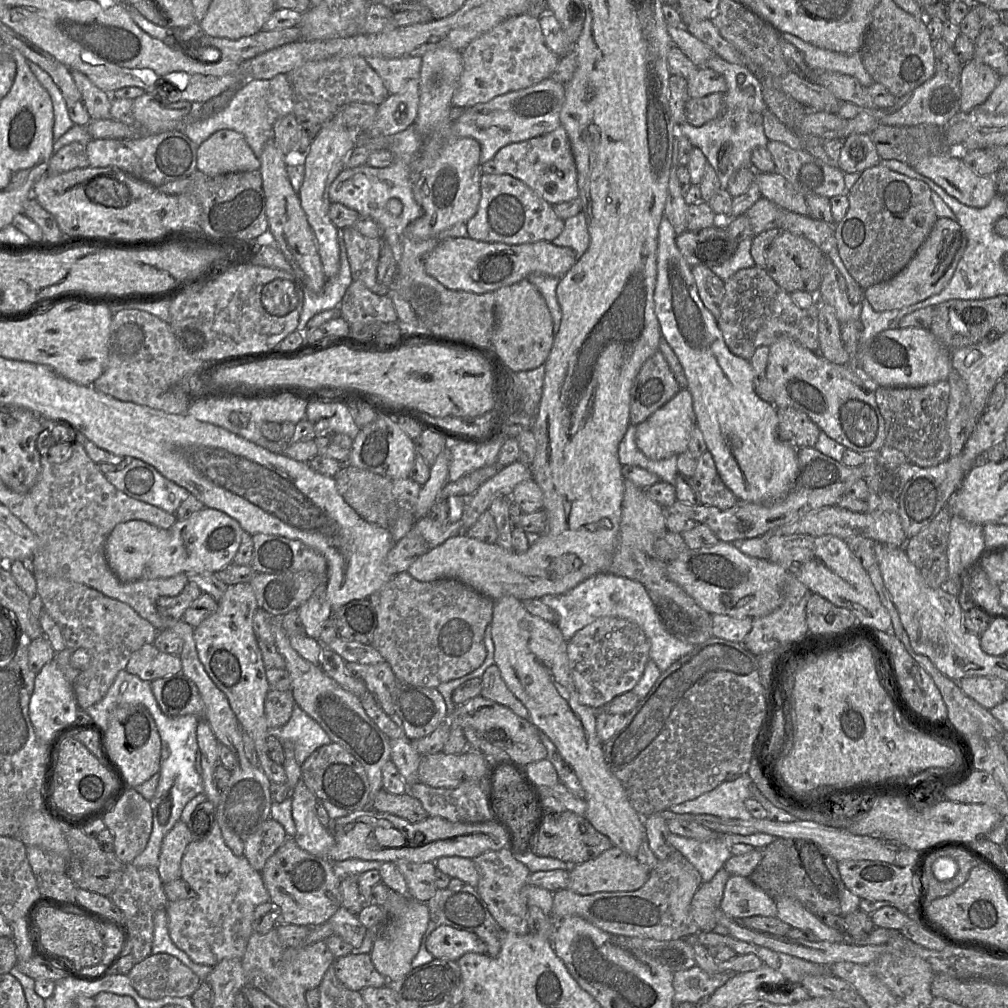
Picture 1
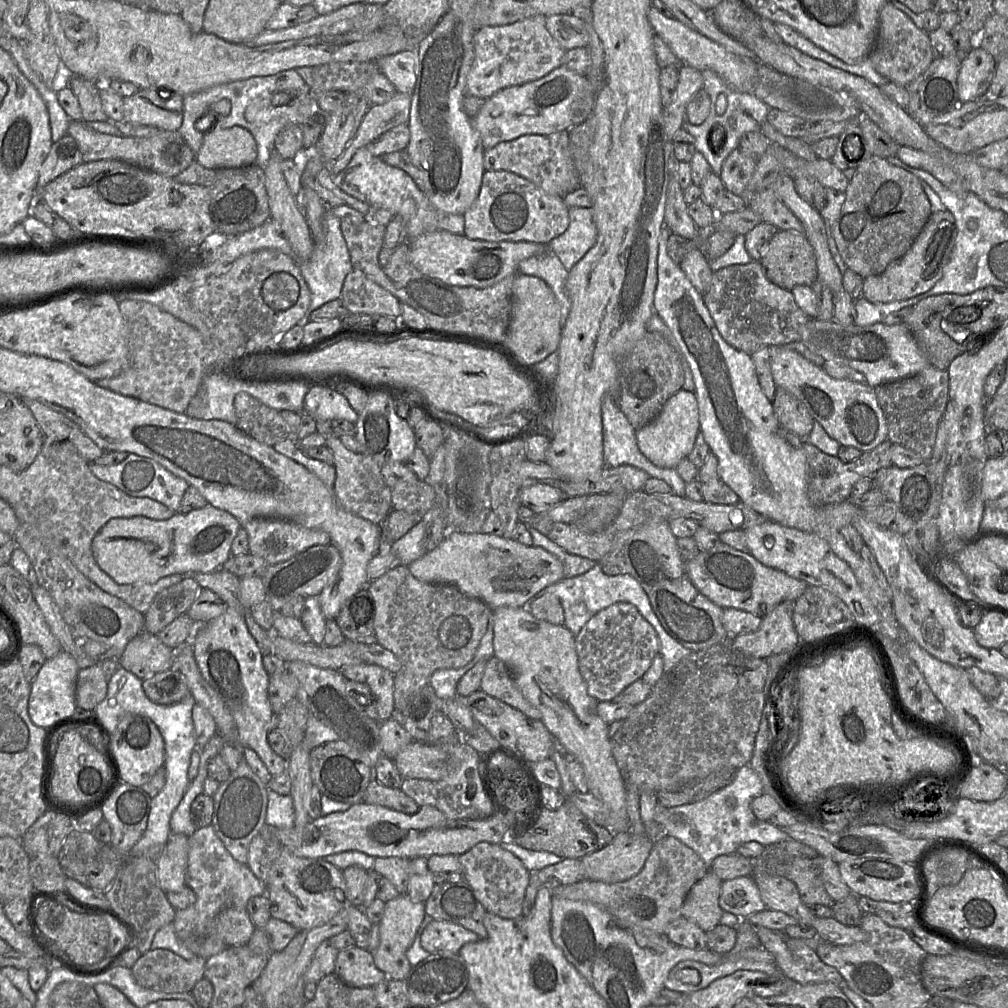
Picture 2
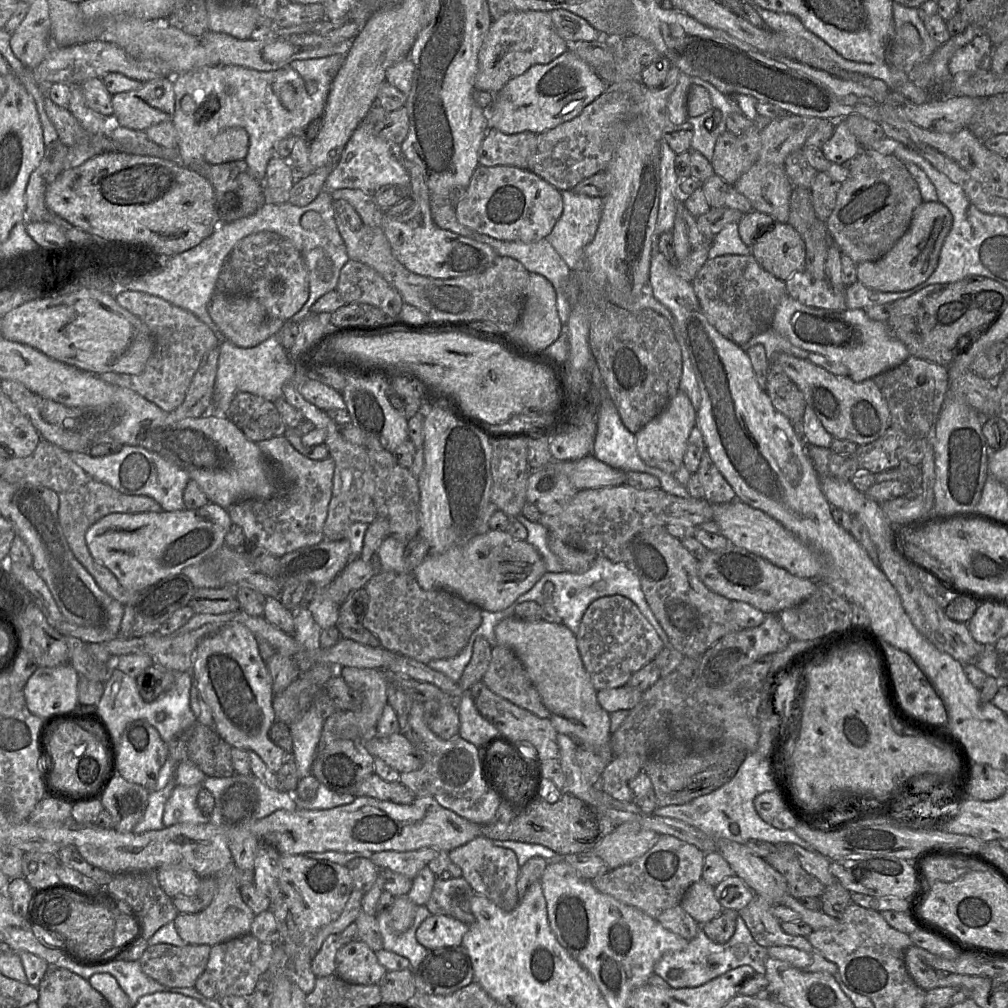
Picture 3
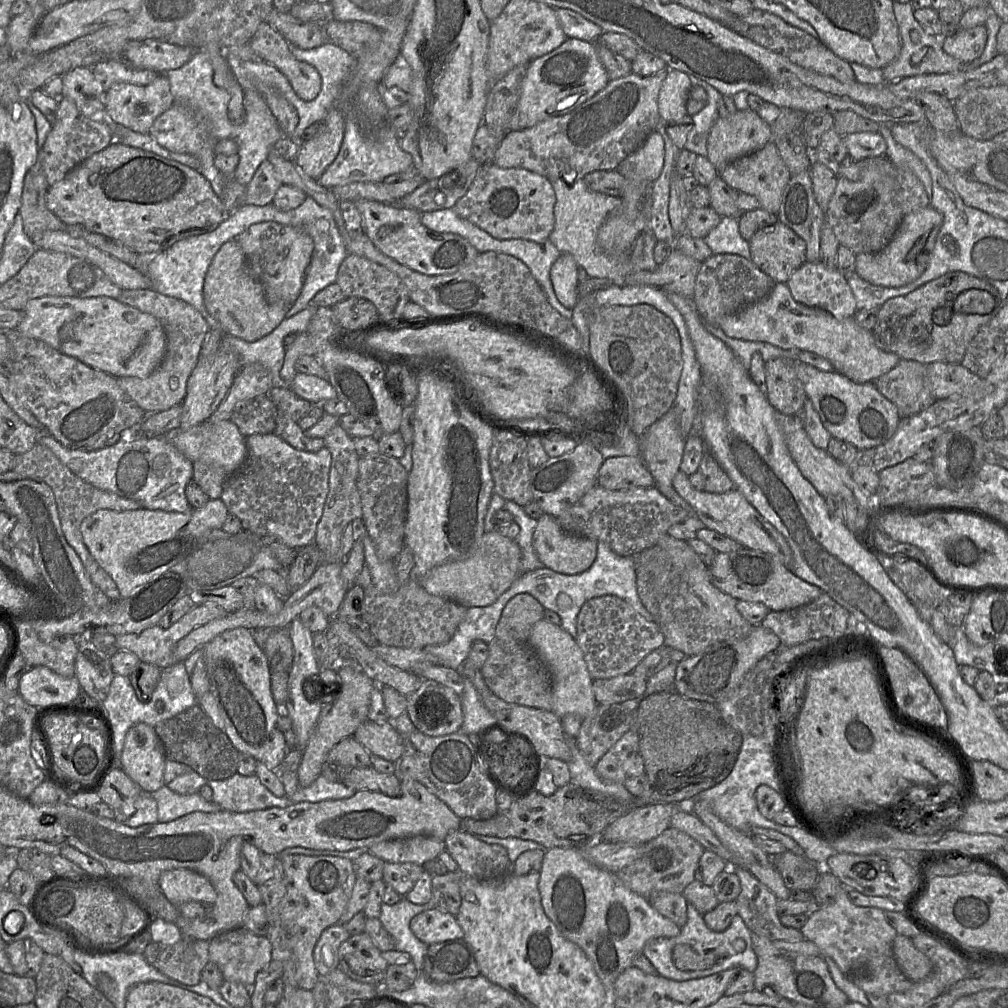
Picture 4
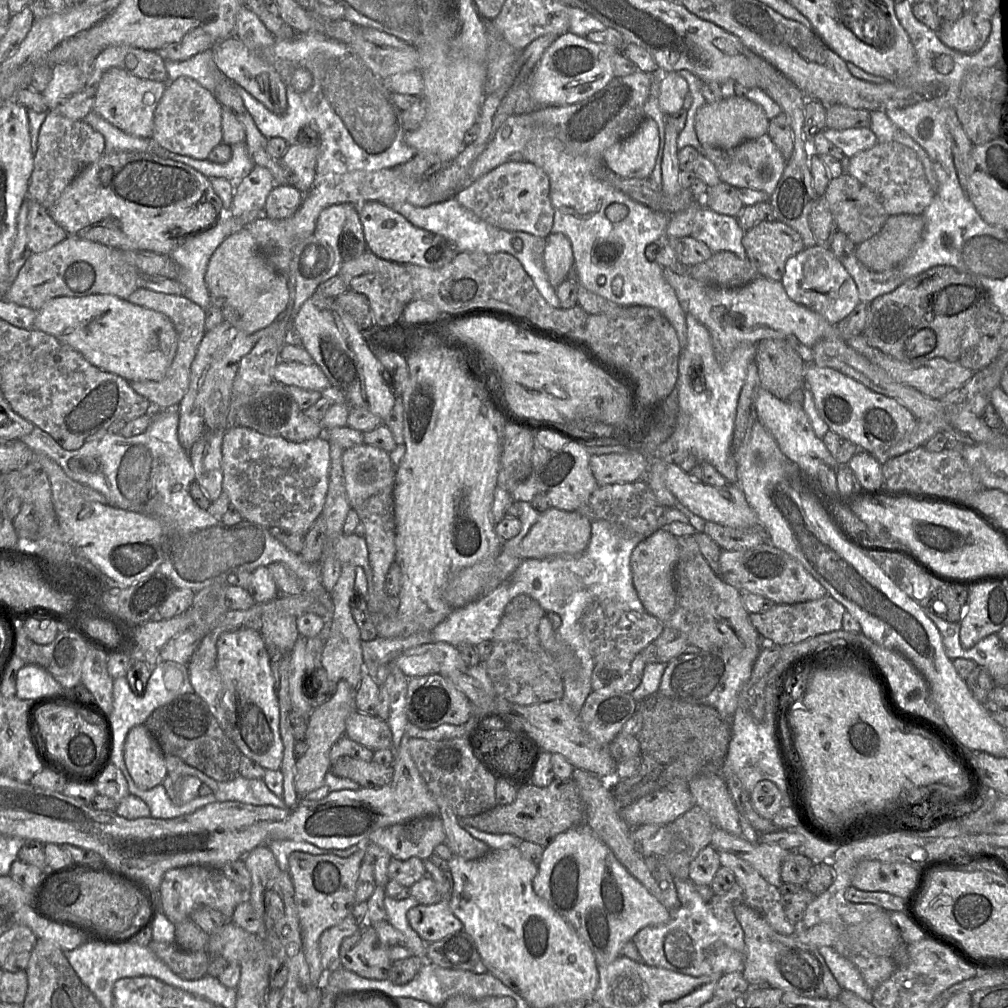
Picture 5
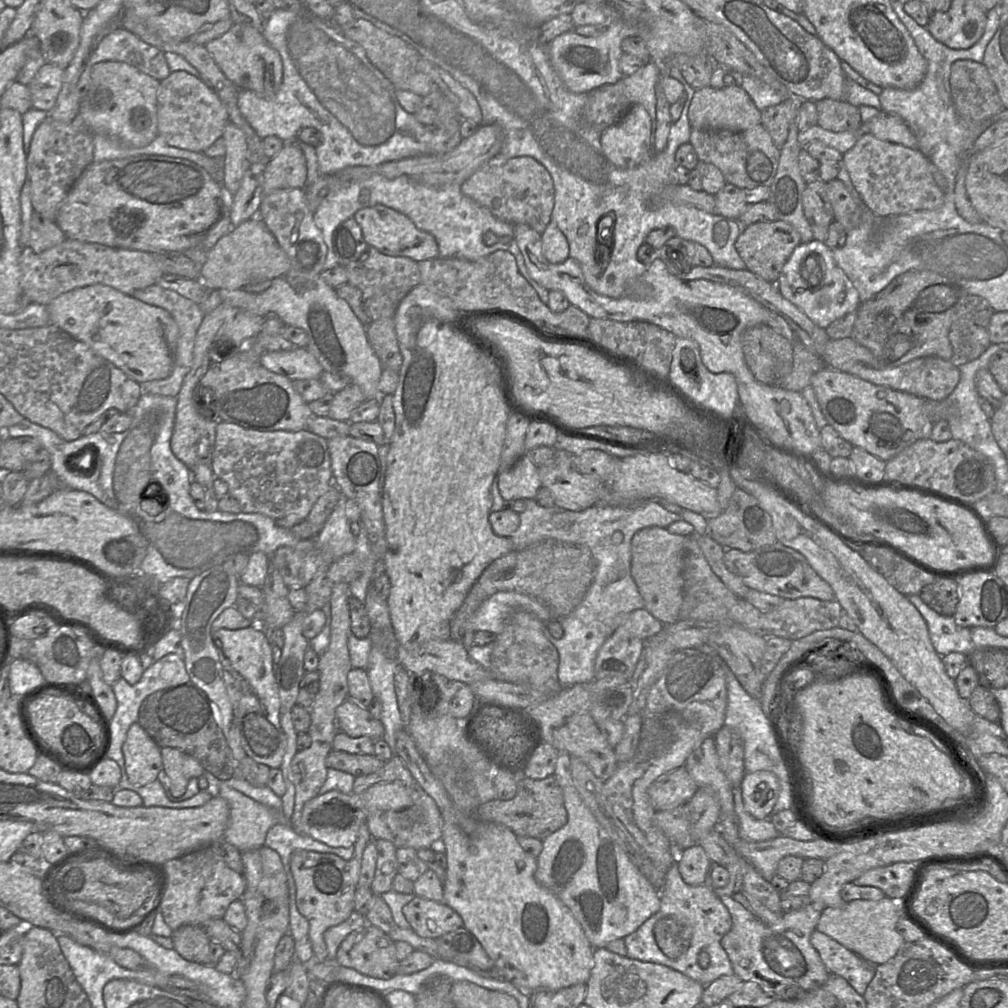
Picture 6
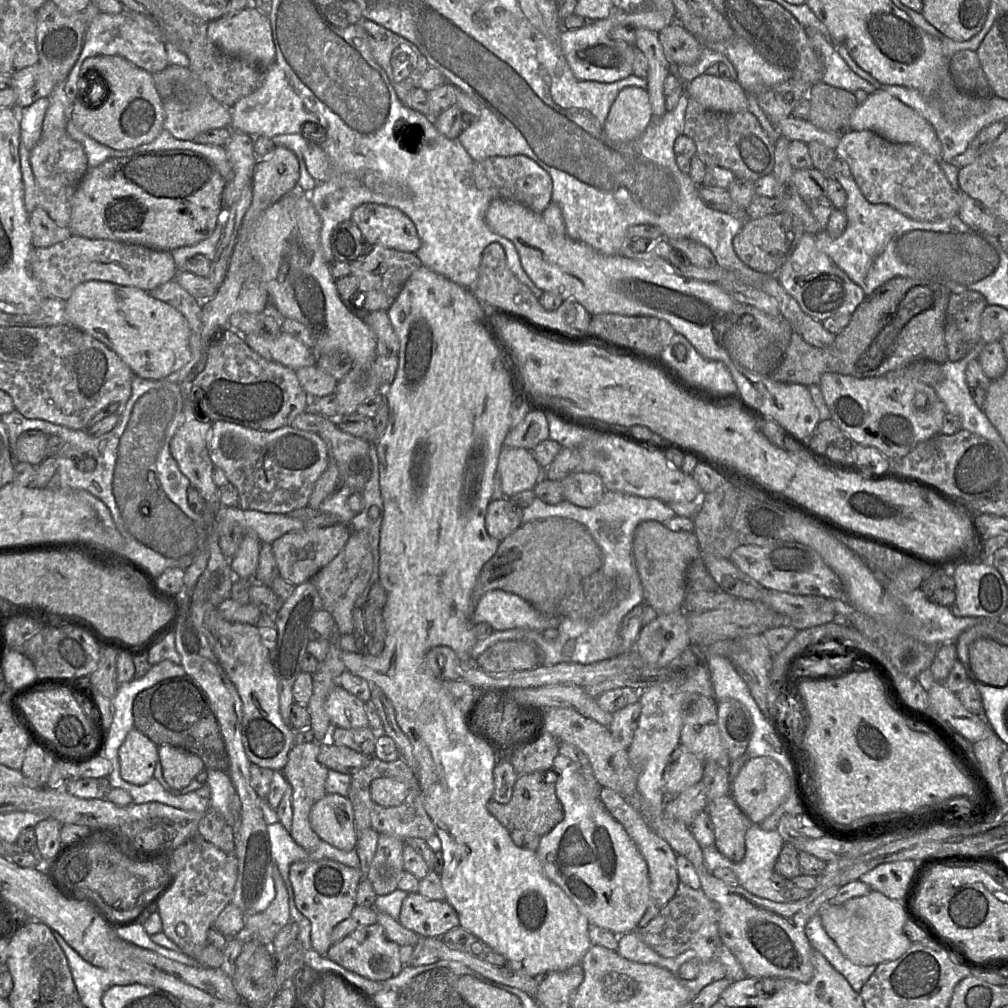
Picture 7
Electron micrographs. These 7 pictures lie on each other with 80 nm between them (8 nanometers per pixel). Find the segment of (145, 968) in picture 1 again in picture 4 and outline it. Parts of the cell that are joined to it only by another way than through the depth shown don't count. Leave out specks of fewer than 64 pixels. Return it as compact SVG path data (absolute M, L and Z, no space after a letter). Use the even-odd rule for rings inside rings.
M183 938L174 944L151 942L143 956L148 964L168 978L196 985L209 962L209 941Z

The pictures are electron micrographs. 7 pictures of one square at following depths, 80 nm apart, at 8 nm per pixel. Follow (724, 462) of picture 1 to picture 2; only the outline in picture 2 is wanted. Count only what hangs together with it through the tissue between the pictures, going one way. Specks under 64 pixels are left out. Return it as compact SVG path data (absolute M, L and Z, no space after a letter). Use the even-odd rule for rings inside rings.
M663 226L658 239L657 284L653 308L670 329L690 366L699 408L700 431L710 452L717 458L721 480L738 495L740 503L757 513L785 527L815 533L825 539L836 556L849 565L860 586L873 601L873 585L876 581L869 565L848 546L840 530L828 525L817 526L817 507L812 505L807 492L807 459L803 448L805 441L779 425L772 402L761 390L751 356L733 348L723 339L704 303L703 295L696 290L679 264L668 255L667 241L671 234L668 227Z

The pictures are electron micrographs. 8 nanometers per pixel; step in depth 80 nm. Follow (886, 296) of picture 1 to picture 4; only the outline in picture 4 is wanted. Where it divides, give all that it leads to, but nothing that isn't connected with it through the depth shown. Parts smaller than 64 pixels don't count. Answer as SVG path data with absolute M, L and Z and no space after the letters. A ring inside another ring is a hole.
M931 206L904 215L895 235L883 250L855 255L856 274L872 285L888 288L903 286L916 280L929 264L930 254L942 224L942 214Z

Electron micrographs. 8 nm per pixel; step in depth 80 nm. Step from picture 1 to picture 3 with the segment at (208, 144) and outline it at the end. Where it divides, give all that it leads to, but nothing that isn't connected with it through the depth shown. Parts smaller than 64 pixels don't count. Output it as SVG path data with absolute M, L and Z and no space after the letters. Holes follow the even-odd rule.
M244 128L222 130L207 147L204 158L207 163L219 164L244 160L249 149L249 135Z

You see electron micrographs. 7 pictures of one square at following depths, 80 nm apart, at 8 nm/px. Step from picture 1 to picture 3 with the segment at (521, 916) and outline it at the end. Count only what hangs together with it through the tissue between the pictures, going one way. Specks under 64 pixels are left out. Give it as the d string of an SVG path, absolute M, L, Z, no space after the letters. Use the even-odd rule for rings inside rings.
M478 836L448 852L448 857L461 869L462 877L476 894L485 896L504 911L512 911L518 905L517 879L520 866L512 850L496 846L488 838Z

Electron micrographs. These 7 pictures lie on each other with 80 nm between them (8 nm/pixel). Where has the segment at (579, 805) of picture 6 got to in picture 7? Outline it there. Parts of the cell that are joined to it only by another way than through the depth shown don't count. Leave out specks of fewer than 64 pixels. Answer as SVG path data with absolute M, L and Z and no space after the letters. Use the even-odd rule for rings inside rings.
M561 753L555 757L552 769L557 773L556 794L563 806L564 818L541 837L537 855L545 875L566 893L589 924L618 936L635 931L650 901L648 867L642 854L623 825L601 803L601 789L594 780L585 778L574 762Z

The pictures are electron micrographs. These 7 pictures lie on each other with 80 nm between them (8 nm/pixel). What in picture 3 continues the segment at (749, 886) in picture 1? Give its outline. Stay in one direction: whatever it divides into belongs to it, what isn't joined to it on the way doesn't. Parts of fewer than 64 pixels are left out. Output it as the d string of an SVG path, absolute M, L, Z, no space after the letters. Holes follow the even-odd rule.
M736 874L714 887L715 897L723 909L739 912L754 898L754 892Z

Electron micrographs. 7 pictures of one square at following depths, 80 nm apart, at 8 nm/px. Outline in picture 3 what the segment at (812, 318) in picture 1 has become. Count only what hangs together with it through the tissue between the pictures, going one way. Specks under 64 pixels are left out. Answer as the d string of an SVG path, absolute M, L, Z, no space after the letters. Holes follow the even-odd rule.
M752 255L708 258L691 283L709 323L738 346L770 329L778 304L788 294L785 283L766 272Z

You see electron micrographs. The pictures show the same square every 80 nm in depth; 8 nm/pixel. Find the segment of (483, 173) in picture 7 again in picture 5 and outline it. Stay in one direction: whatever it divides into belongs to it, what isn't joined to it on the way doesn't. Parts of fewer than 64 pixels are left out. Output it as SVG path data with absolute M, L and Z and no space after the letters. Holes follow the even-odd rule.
M503 163L474 180L455 197L461 206L497 228L526 232L541 238L551 233L554 210L550 199L550 180L542 168L532 163Z

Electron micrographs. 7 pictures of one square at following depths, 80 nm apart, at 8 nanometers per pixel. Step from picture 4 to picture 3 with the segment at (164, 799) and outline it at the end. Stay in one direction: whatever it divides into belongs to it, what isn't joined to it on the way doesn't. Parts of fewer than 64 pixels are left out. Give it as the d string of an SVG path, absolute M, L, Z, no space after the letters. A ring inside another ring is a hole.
M201 784L191 786L175 786L167 800L162 822L165 827L175 824L203 824L209 816L202 813L197 805L197 796L202 789Z

